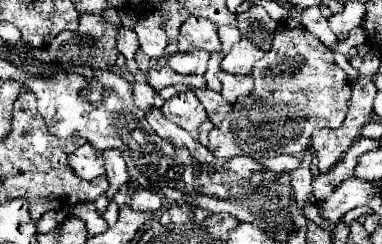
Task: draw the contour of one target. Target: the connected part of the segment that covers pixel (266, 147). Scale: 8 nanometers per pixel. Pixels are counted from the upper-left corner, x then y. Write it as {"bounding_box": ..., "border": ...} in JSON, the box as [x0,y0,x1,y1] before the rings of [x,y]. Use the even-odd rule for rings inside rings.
{"bounding_box":[209,22,351,158],"border":[[[281,22],[271,50],[253,66],[255,90],[233,104],[229,116],[211,130],[209,150],[217,158],[237,154],[251,158],[269,158],[291,154],[301,158],[311,144],[311,134],[317,128],[339,128],[347,114],[351,84],[347,74],[333,62],[331,50],[309,30],[291,28]],[[285,110],[285,114],[273,114]]]}

